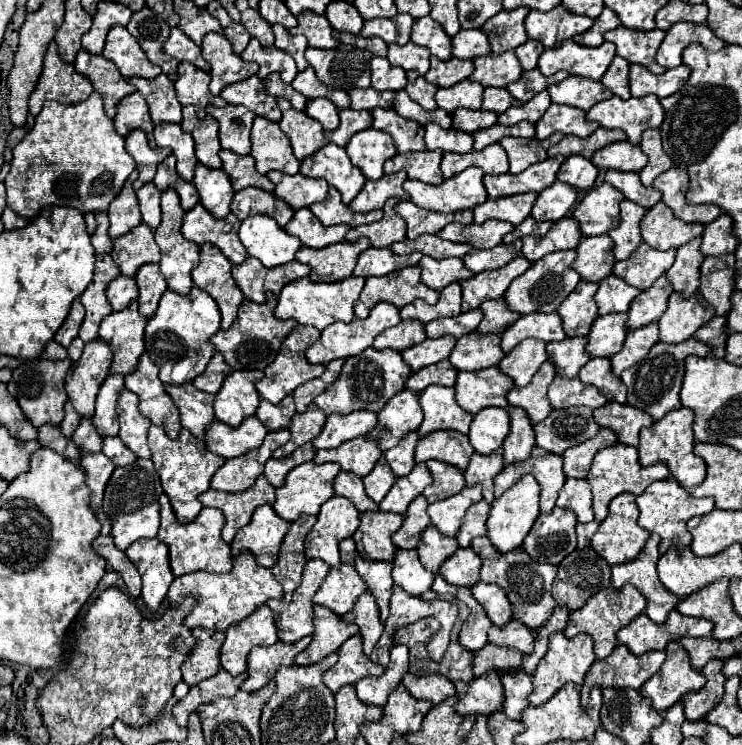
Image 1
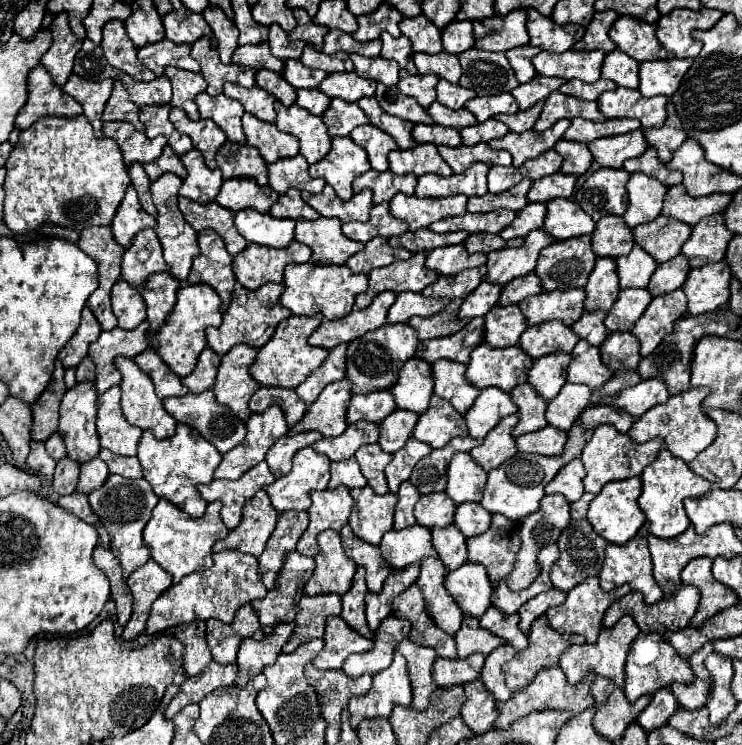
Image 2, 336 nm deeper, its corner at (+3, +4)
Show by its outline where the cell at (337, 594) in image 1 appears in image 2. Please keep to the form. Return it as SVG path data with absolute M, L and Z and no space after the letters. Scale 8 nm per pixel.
M321 532L317 536L319 554L315 556L315 572L305 584L305 594L345 594L355 576L355 562L341 548L339 532Z

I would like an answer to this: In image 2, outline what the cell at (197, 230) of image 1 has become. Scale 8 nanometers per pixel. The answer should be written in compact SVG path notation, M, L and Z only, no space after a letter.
M179 196L179 208L181 208L185 220L197 232L207 230L207 228L215 230L223 238L223 242L225 242L225 246L227 246L227 250L229 250L231 256L235 256L241 250L245 250L247 240L237 232L235 222L233 222L235 214L231 210L219 206L217 202L199 204L199 202L193 202L193 200L183 198L183 196Z

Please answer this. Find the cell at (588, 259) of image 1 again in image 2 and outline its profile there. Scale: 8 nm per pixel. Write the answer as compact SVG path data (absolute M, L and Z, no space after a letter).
M603 216L593 232L593 252L597 256L617 258L629 254L633 248L633 230L625 224L623 216Z

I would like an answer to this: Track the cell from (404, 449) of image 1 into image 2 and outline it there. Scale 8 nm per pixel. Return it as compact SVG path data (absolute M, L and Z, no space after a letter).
M395 410L393 414L389 414L381 424L381 434L379 434L379 446L393 454L399 448L405 446L405 442L409 440L409 436L413 434L413 428L417 424L419 414L411 412L411 410Z

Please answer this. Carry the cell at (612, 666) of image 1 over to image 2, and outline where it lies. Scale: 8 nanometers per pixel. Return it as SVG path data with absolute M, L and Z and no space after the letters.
M623 616L621 620L615 622L615 626L611 628L603 628L597 642L595 644L581 644L581 646L569 646L561 658L559 658L559 666L567 676L569 684L577 684L589 670L593 670L597 676L609 678L615 684L623 686L625 680L625 658L629 652L631 642L635 640L635 636L639 634L639 626L631 616Z

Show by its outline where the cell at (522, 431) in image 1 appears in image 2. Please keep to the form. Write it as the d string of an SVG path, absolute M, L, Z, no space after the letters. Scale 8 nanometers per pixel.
M529 382L517 386L511 392L511 398L519 406L519 414L521 414L519 424L513 430L515 438L521 434L527 434L527 432L537 432L539 428L547 426L547 420L545 420L547 402L543 398L539 398L539 394L535 392L535 388Z

